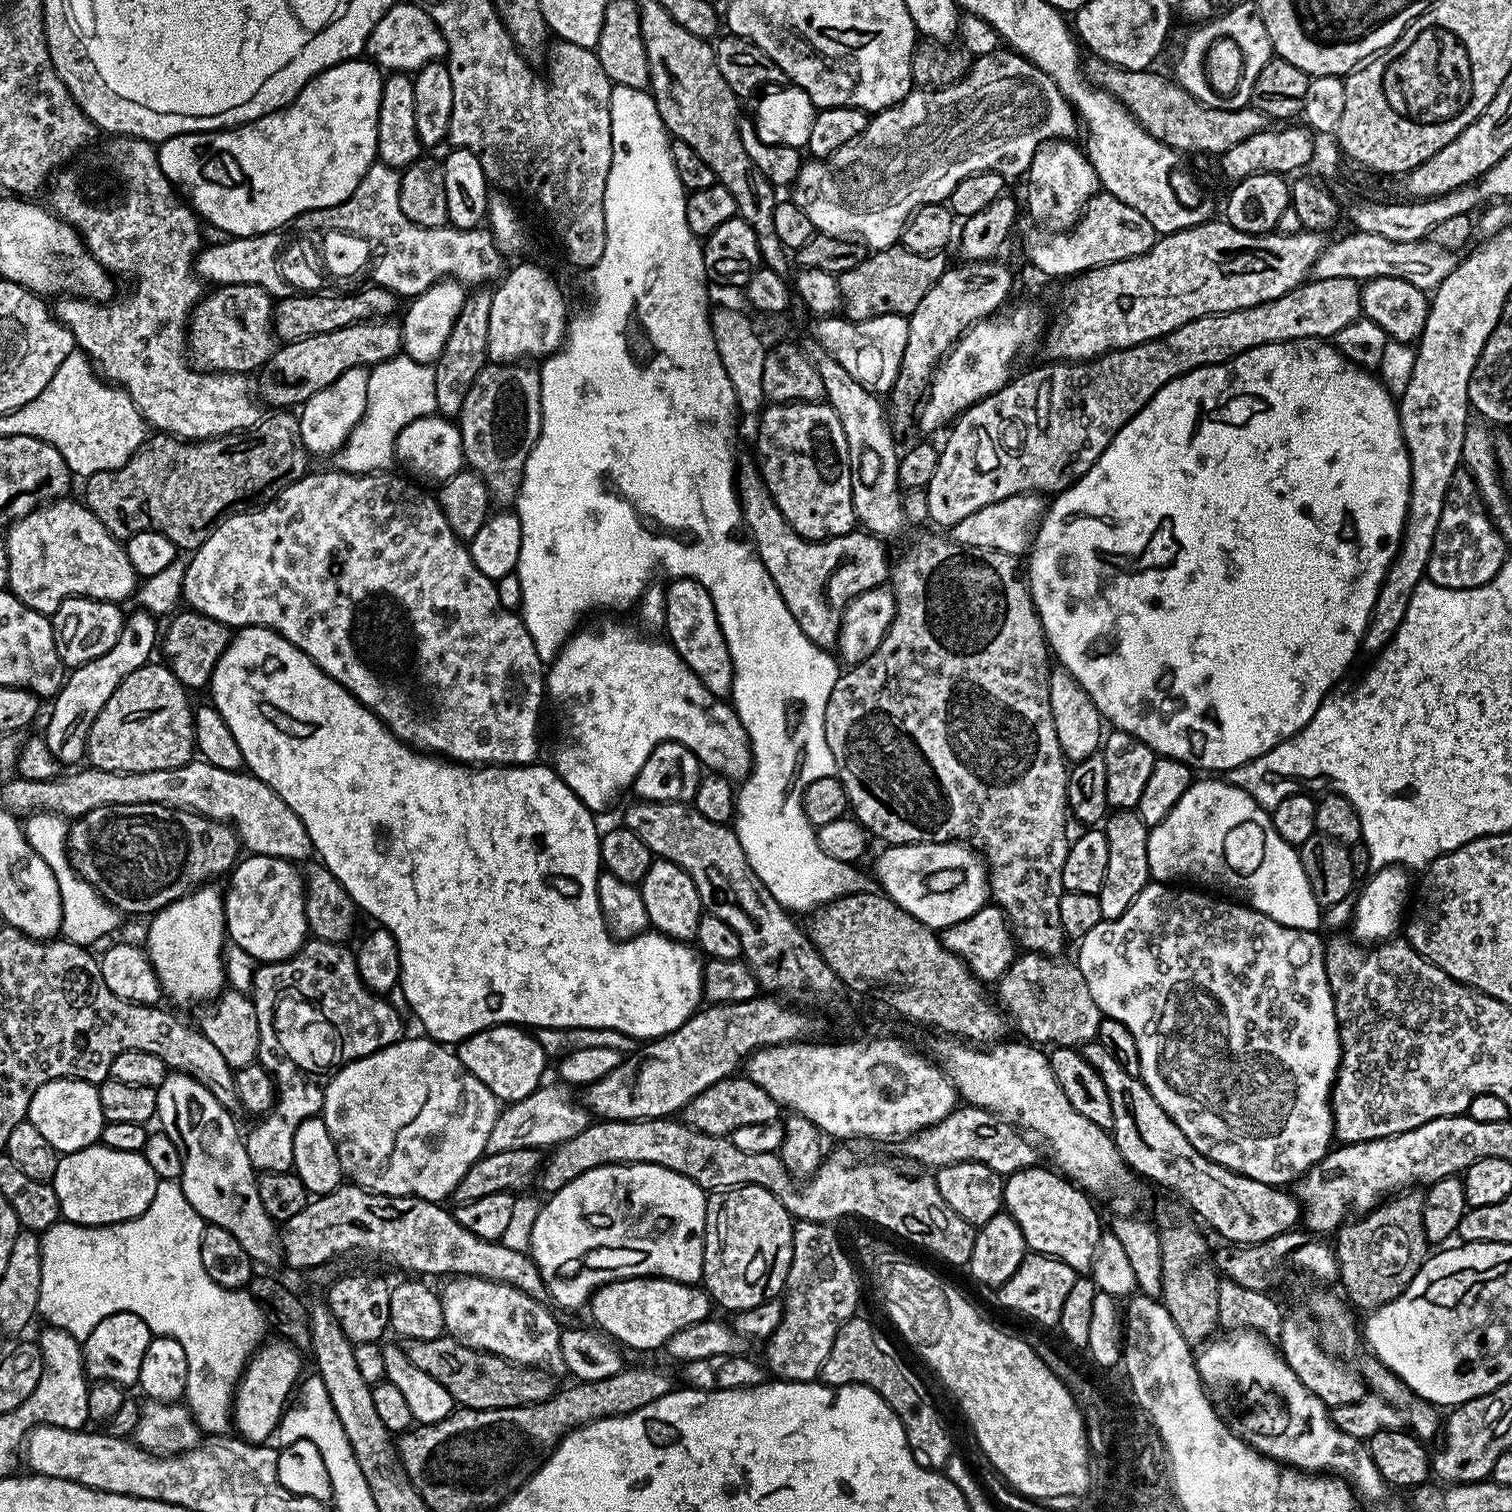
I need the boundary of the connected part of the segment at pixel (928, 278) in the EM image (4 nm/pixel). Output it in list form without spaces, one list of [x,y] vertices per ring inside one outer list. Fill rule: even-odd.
[[[903,246],[881,248],[865,255],[854,270],[839,273],[843,315],[850,320],[869,320],[886,314],[911,316],[918,302],[922,302],[926,290],[930,290],[930,286],[934,286],[934,282],[942,278],[950,266],[946,257],[944,254],[914,254],[914,250],[906,250]]]

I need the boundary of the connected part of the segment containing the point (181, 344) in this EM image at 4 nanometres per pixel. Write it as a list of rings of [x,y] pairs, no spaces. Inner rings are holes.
[[[115,134],[109,135],[104,139],[108,140],[102,141],[103,139],[101,139],[99,142],[93,143],[87,150],[81,151],[78,158],[73,159],[71,163],[61,167],[55,173],[54,179],[50,184],[50,189],[52,188],[52,204],[50,203],[50,208],[60,219],[65,220],[70,227],[79,232],[84,240],[85,248],[109,274],[125,272],[126,275],[132,276],[133,282],[136,283],[136,289],[133,292],[126,293],[121,300],[113,298],[107,302],[82,300],[79,298],[57,299],[55,301],[55,304],[57,303],[56,308],[54,304],[56,319],[68,327],[70,334],[76,340],[76,348],[91,359],[97,373],[103,379],[115,384],[116,387],[124,389],[128,397],[134,402],[134,406],[138,406],[138,410],[144,415],[145,421],[151,427],[152,424],[156,427],[153,429],[157,433],[178,436],[182,440],[213,440],[219,436],[229,436],[232,432],[246,432],[255,428],[262,419],[262,411],[260,412],[262,404],[254,391],[253,381],[251,384],[248,381],[251,379],[243,372],[202,372],[190,363],[189,357],[186,355],[188,318],[191,316],[197,302],[202,298],[202,291],[200,292],[202,280],[194,267],[202,251],[202,245],[200,245],[201,221],[198,219],[195,211],[182,199],[181,193],[168,181],[166,174],[162,174],[162,166],[158,162],[158,154],[156,153],[157,145],[153,141],[139,140],[137,136],[117,136]]]

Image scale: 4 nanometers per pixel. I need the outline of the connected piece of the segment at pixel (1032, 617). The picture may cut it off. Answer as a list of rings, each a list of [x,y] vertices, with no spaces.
[[[924,536],[921,540],[916,540],[900,557],[895,557],[894,563],[890,568],[890,587],[894,598],[896,599],[896,613],[894,614],[894,622],[890,626],[890,630],[886,630],[886,638],[882,638],[882,642],[878,646],[878,650],[874,650],[874,654],[870,654],[870,658],[866,658],[860,664],[853,664],[847,670],[841,671],[840,677],[834,682],[834,690],[830,690],[830,698],[826,706],[826,714],[824,715],[824,729],[826,730],[826,746],[830,746],[830,754],[834,754],[834,762],[836,763],[836,775],[839,776],[842,786],[848,795],[850,812],[855,819],[859,820],[863,828],[865,828],[873,837],[876,836],[880,840],[885,840],[885,845],[891,846],[894,844],[941,844],[942,842],[950,842],[951,840],[963,842],[971,846],[975,851],[982,854],[986,861],[988,869],[988,891],[990,900],[995,907],[1004,911],[1008,918],[1008,925],[1012,928],[1012,935],[1016,937],[1016,943],[1021,949],[1038,952],[1042,956],[1059,957],[1060,952],[1066,945],[1066,937],[1062,930],[1062,921],[1058,914],[1058,902],[1062,902],[1062,894],[1064,891],[1064,883],[1062,882],[1062,866],[1066,866],[1066,854],[1068,853],[1068,845],[1070,843],[1070,835],[1068,836],[1068,822],[1070,823],[1070,813],[1067,802],[1067,782],[1069,765],[1064,758],[1064,751],[1058,746],[1058,734],[1054,734],[1054,718],[1050,710],[1050,686],[1048,685],[1048,673],[1050,671],[1050,649],[1048,641],[1044,638],[1044,627],[1040,621],[1040,616],[1036,613],[1036,607],[1032,601],[1032,591],[1028,589],[1028,581],[1022,575],[1022,568],[1018,565],[1017,557],[999,552],[998,550],[990,550],[989,548],[967,548],[961,544],[957,544],[951,538],[943,540],[940,536]]]

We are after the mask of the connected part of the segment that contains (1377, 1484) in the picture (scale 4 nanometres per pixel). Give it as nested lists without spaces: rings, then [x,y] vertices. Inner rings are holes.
[[[1249,1328],[1228,1330],[1223,1334],[1225,1336],[1213,1335],[1199,1345],[1195,1357],[1204,1391],[1208,1393],[1216,1413],[1223,1418],[1228,1429],[1252,1448],[1257,1448],[1269,1460],[1299,1468],[1302,1472],[1339,1476],[1352,1485],[1353,1492],[1361,1501],[1382,1499],[1386,1485],[1370,1458],[1365,1441],[1350,1438],[1350,1434],[1342,1434],[1342,1430],[1334,1426],[1328,1405],[1323,1404],[1305,1384],[1298,1382],[1298,1374],[1290,1370],[1283,1356],[1268,1339],[1262,1334],[1251,1332]],[[1276,1420],[1284,1420],[1284,1424],[1276,1428]]]

